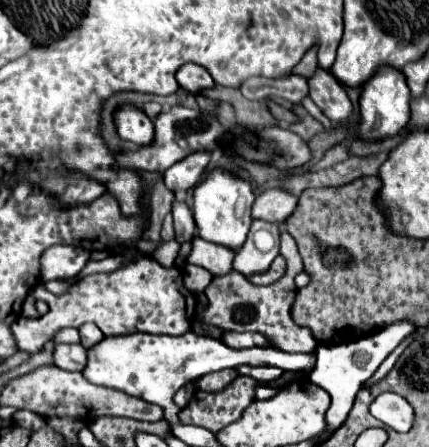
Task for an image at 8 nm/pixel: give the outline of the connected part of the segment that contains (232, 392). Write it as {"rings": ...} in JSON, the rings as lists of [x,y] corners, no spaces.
{"rings":[[[239,375],[229,383],[229,387],[207,393],[207,391],[195,391],[191,403],[181,409],[181,423],[193,423],[199,427],[205,427],[209,431],[221,431],[229,423],[233,423],[249,403],[255,401],[255,389],[263,385],[257,383],[253,377]]]}

